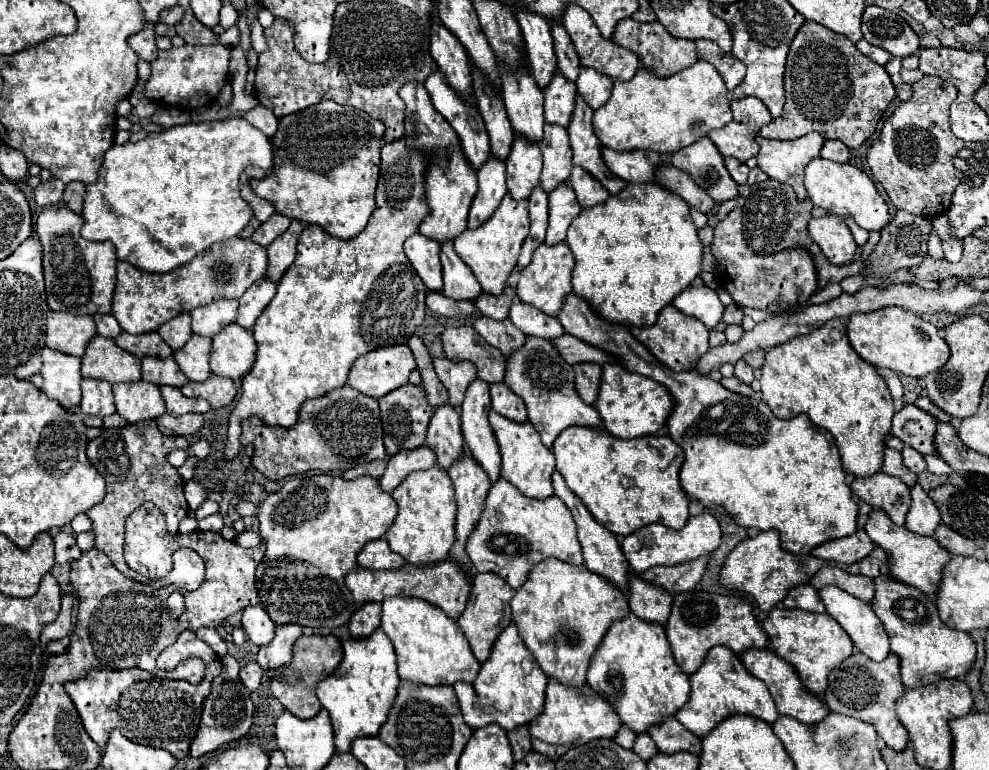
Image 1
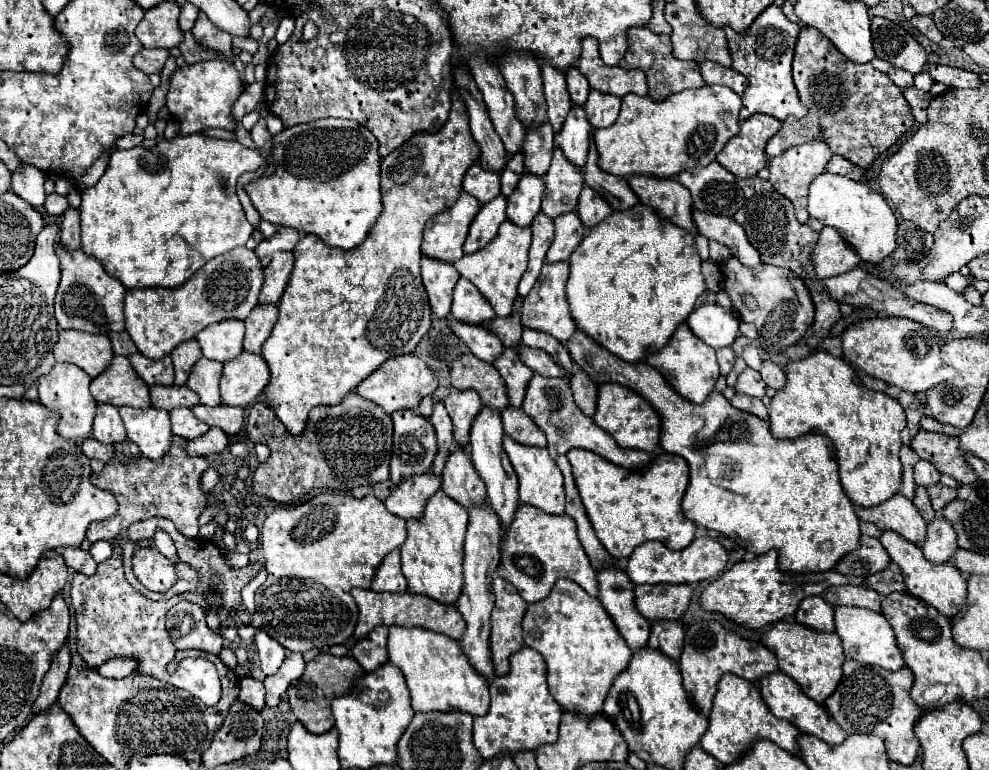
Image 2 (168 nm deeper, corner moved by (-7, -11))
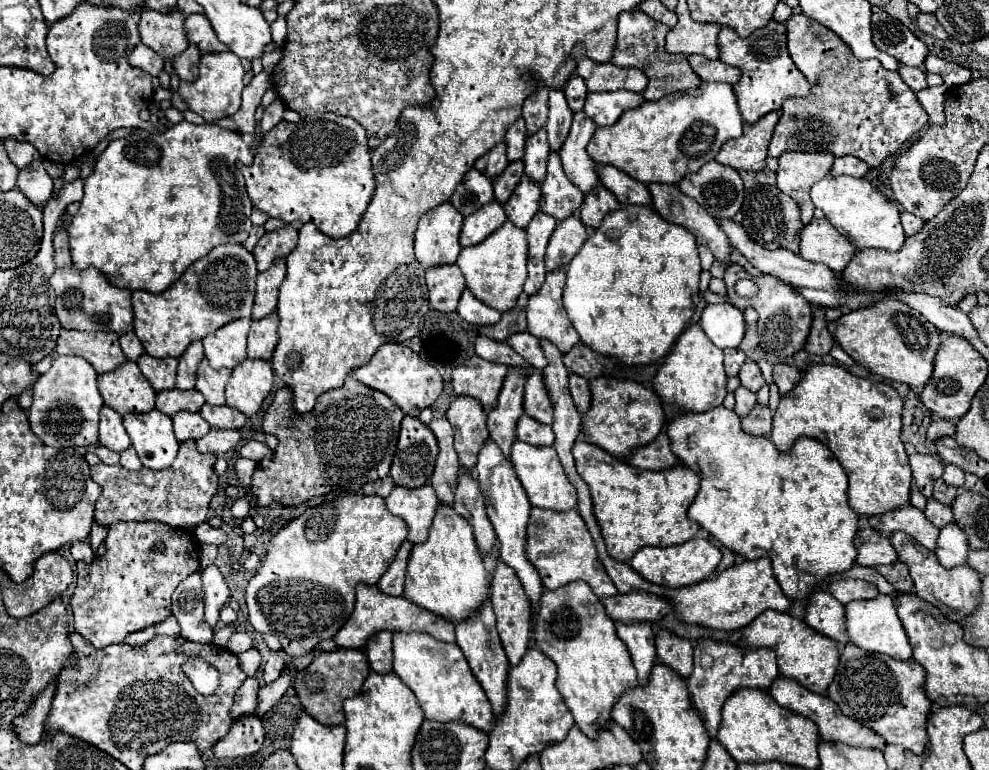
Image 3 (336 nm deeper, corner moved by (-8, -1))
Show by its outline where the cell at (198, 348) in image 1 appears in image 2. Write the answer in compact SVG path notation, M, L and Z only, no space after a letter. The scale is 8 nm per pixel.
M202 358L194 364L192 374L188 378L188 388L200 396L200 404L206 404L206 406L220 404L220 392L218 392L220 376L222 376L220 362Z

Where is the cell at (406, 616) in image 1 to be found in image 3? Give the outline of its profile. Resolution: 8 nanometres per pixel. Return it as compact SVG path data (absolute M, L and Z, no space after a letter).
M395 632L393 672L413 690L425 718L437 722L463 720L483 732L491 730L491 718L495 716L493 708L457 644L435 640L427 632Z

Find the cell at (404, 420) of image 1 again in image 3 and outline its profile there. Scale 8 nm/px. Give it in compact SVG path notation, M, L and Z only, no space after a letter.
M405 414L389 476L397 486L423 486L431 478L437 454L439 446L431 428L427 428L419 418Z

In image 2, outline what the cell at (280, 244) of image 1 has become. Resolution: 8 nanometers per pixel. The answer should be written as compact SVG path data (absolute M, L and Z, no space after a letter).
M278 252L272 256L272 262L264 268L264 284L258 302L260 304L278 304L282 292L288 284L290 272L294 266L292 252Z

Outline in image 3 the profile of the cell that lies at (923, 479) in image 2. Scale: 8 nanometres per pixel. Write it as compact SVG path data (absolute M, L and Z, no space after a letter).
M911 454L909 466L913 470L913 478L917 488L929 498L935 480L943 474L943 462L933 454Z

